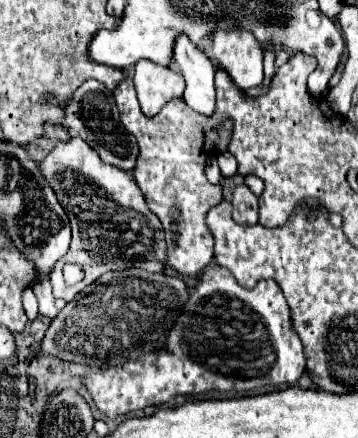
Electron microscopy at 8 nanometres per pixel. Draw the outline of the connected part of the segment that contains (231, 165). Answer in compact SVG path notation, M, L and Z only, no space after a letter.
M219 156L219 170L223 178L231 178L237 174L237 160L233 156Z

